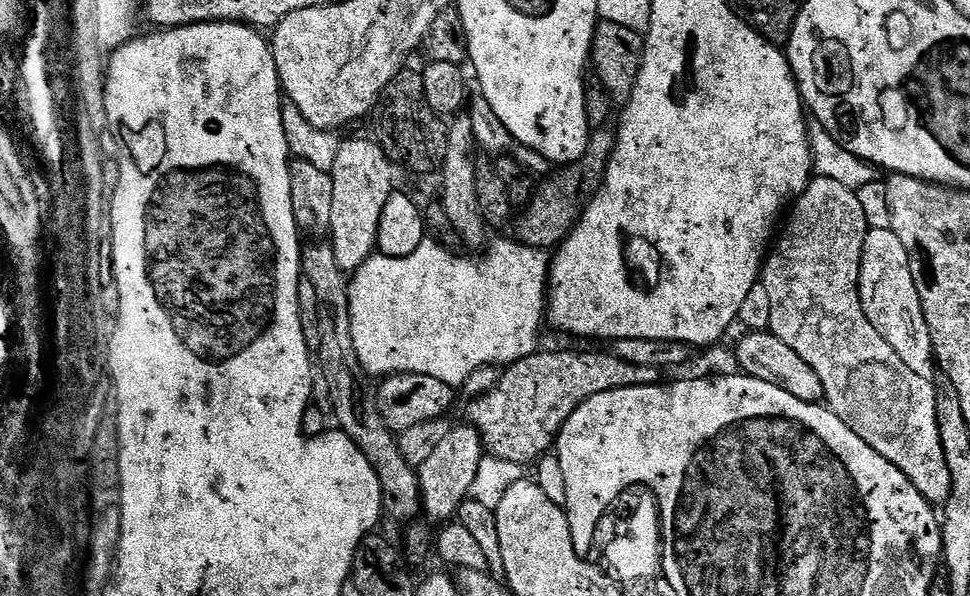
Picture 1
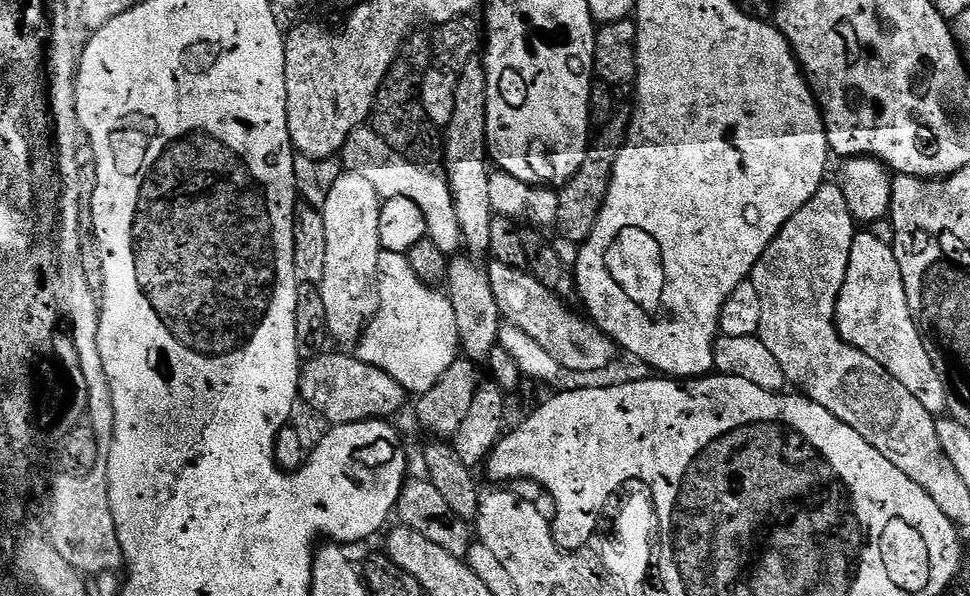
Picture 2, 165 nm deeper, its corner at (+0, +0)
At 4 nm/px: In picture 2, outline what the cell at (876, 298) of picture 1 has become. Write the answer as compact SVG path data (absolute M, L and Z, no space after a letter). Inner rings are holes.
M872 230L857 231L850 246L846 282L836 303L836 329L850 346L862 350L862 354L870 354L874 362L894 374L931 416L940 418L947 413L948 391L912 320L898 258L891 243L885 237L883 240L875 236Z

